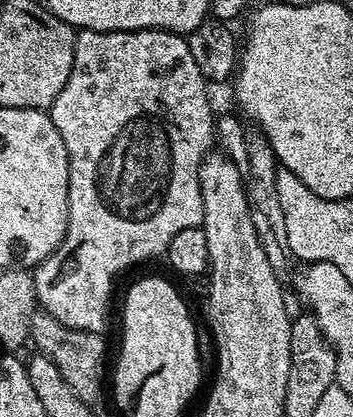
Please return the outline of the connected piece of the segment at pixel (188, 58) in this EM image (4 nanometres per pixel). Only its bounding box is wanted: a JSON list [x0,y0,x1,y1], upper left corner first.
[33,30,217,332]

